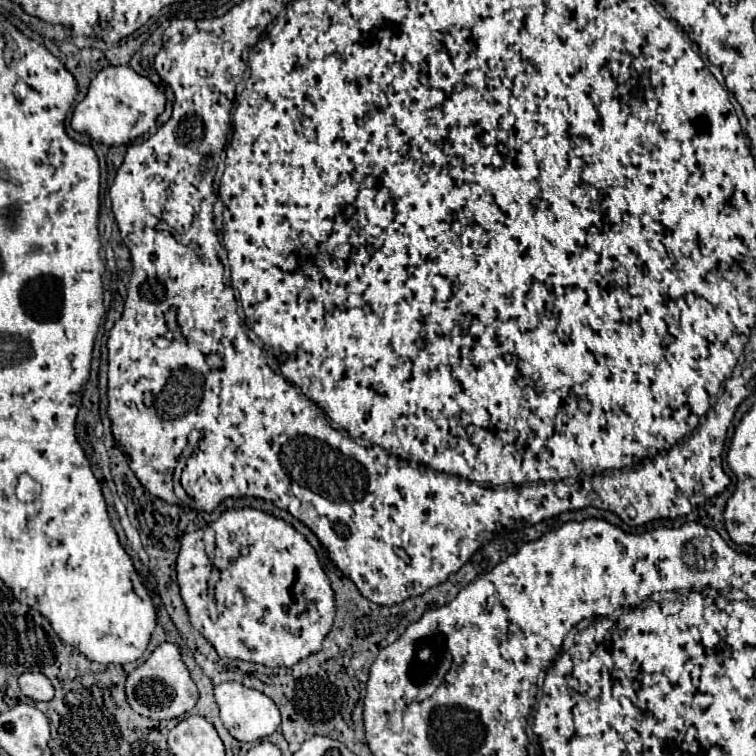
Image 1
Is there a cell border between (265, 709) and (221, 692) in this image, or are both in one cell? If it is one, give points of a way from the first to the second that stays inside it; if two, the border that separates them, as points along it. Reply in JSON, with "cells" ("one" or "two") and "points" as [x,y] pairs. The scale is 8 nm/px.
{"cells":"one","points":[[243,700]]}

